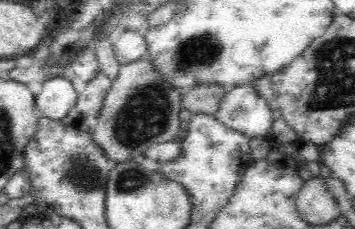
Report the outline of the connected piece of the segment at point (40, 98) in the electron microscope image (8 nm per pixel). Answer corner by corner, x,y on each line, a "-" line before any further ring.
62,77
47,80
35,99
39,116
49,120
63,120
77,102
79,88

